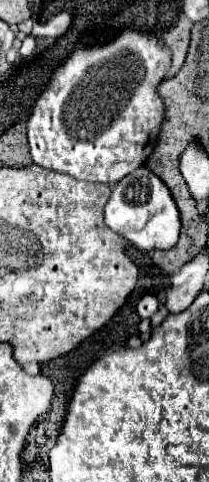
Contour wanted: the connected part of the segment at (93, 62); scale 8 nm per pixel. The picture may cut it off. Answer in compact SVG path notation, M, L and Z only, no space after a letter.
M124 29L124 33L120 33L112 43L108 45L100 45L100 47L78 47L74 49L74 53L66 59L66 63L62 67L56 69L48 89L38 97L38 101L34 103L34 109L32 109L32 115L26 123L26 135L28 135L28 145L30 145L30 155L34 159L36 165L42 165L46 169L52 169L52 171L58 171L58 173L66 173L66 175L72 175L76 179L82 179L82 181L90 181L90 183L104 183L104 185L116 185L122 177L126 177L128 173L132 173L134 169L138 169L140 165L144 165L154 149L154 143L156 143L156 137L158 137L158 131L162 127L162 121L164 121L164 103L160 99L160 95L156 93L156 87L162 83L166 71L170 67L170 53L168 53L168 47L162 45L160 41L156 41L154 35L146 35L146 33L136 33L136 29Z

